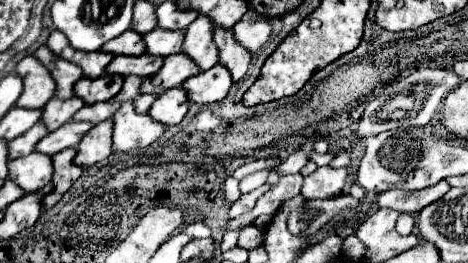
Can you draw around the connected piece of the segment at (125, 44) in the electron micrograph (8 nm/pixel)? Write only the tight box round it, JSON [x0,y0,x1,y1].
[101,30,145,56]

